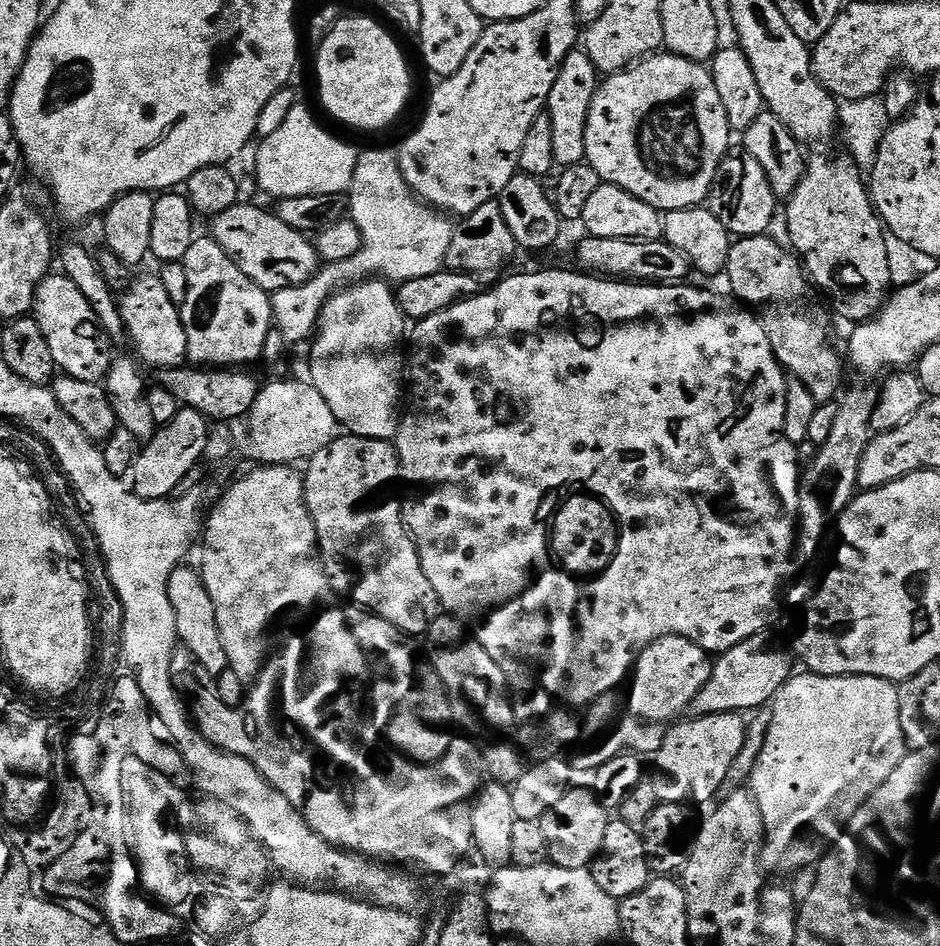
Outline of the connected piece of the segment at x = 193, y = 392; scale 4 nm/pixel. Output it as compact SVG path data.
M181 366L178 368L161 369L157 383L174 394L181 405L198 409L210 420L218 422L233 422L232 420L245 417L253 406L261 383L246 370L223 369L215 366Z

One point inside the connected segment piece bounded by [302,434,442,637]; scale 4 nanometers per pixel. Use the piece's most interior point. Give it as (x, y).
(369, 555)

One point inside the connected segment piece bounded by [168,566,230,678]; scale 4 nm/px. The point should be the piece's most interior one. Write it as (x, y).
(196, 620)

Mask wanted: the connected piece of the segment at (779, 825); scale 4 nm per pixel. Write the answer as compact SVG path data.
M801 671L801 676L792 674L788 681L778 690L776 697L772 700L772 721L770 730L766 734L766 746L762 746L762 754L758 754L758 762L752 771L750 791L754 799L760 803L762 810L762 822L764 823L764 850L762 859L764 867L769 873L787 872L793 874L800 867L819 864L824 853L835 844L840 837L842 829L849 824L858 814L858 810L894 774L898 762L908 755L910 749L906 738L902 734L902 718L900 717L900 689L891 680L883 680L877 676L819 676L816 672Z

